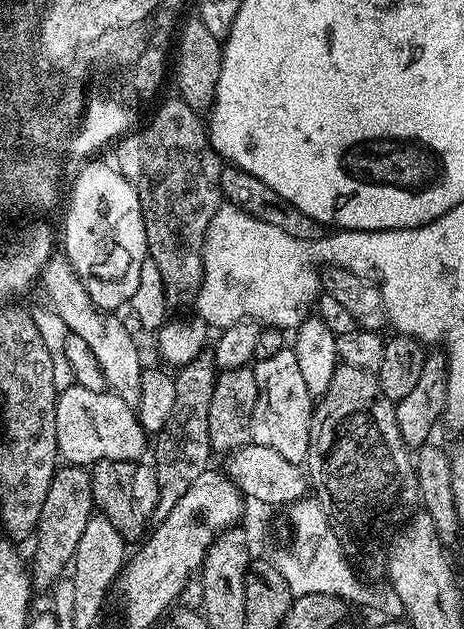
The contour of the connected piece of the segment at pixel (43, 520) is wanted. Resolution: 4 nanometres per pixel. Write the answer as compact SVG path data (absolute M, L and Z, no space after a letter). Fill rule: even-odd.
M62 465L55 470L52 483L46 492L44 505L41 507L40 519L34 536L32 563L29 562L31 590L46 594L65 576L65 569L73 562L76 546L80 536L88 525L88 519L94 515L94 500L90 472L77 465Z

